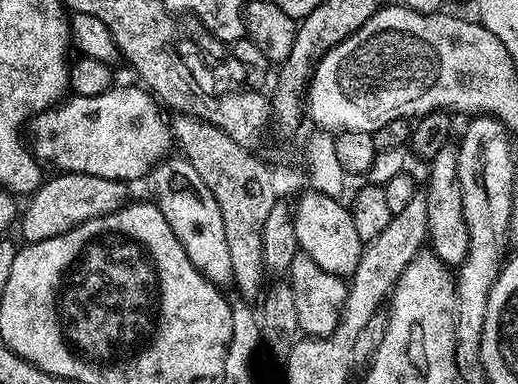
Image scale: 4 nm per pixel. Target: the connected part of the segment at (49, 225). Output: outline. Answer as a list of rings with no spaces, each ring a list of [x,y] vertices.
[[[58,172],[53,176],[55,178],[47,177],[42,185],[29,195],[28,201],[30,203],[27,206],[25,203],[24,209],[21,211],[20,227],[22,226],[23,239],[21,241],[23,243],[29,244],[40,240],[48,240],[52,236],[60,236],[88,220],[96,220],[100,216],[108,216],[112,212],[116,212],[120,207],[127,205],[126,190],[128,190],[128,186],[127,183],[120,180],[108,180],[104,176],[67,174],[65,172]]]

